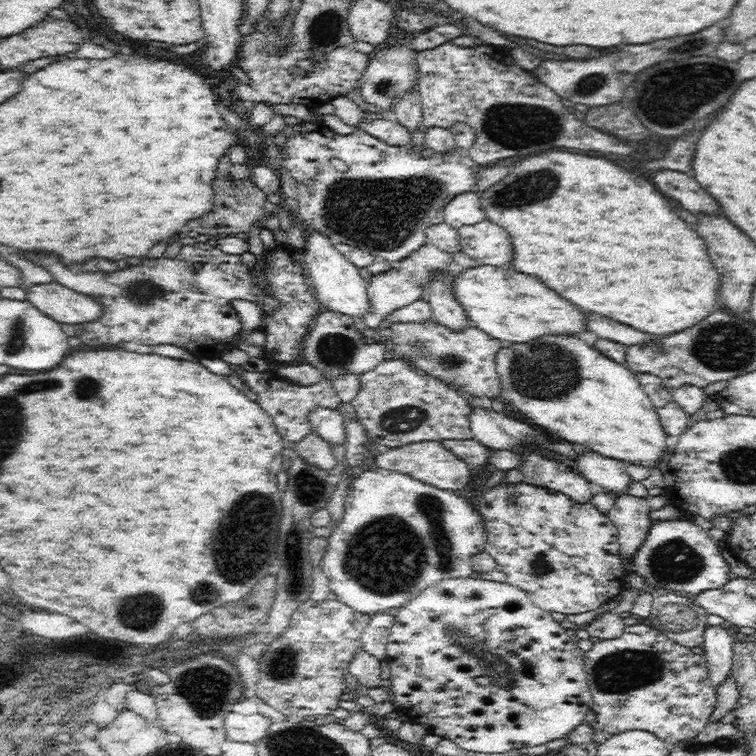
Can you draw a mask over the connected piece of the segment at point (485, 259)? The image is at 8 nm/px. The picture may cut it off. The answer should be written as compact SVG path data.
M488 220L458 228L462 252L480 265L506 264L512 260L512 242L504 227Z

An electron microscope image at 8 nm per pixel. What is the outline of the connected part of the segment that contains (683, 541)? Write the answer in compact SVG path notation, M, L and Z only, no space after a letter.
M656 520L650 532L632 558L634 571L644 578L646 586L662 593L700 594L722 588L729 580L730 568L722 557L716 541L692 520Z

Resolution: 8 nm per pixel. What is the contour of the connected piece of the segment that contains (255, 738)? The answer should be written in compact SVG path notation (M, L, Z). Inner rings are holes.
M234 711L228 712L224 723L228 740L254 744L266 736L270 725L270 718L261 713L242 715Z

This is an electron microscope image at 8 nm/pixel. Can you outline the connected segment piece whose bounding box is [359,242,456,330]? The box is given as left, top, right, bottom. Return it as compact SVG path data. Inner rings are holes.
M426 242L418 250L414 250L414 254L410 254L408 258L393 264L392 270L371 276L371 280L367 284L370 306L365 316L360 318L360 326L369 330L378 329L388 314L392 314L394 310L400 310L412 301L421 298L422 289L428 286L432 273L448 271L448 277L452 279L454 275L450 272L455 271L455 269L452 253Z

